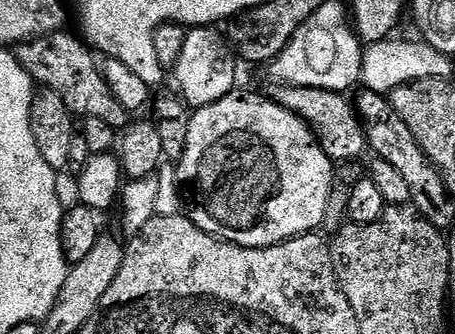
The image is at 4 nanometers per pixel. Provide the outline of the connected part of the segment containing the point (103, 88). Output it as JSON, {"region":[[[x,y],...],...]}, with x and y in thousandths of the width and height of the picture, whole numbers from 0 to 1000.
{"region":[[[147,96],[110,99],[105,111],[86,111],[79,123],[62,123],[40,138],[37,168],[51,210],[68,228],[68,240],[79,257],[125,272],[125,284],[134,284],[134,296],[143,296],[143,320],[152,320],[152,332],[167,353],[202,350],[240,368],[240,380],[248,380],[255,392],[277,386],[292,359],[290,341],[281,338],[275,320],[266,320],[266,308],[257,308],[257,293],[248,287],[248,272],[240,272],[240,249],[231,249],[211,162],[202,156],[180,108],[165,102],[163,111],[160,102]]]}

